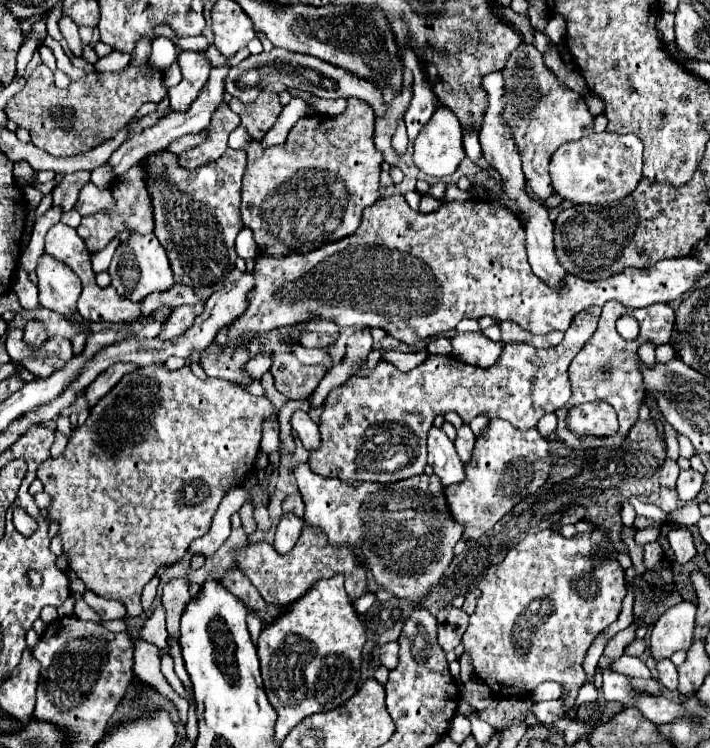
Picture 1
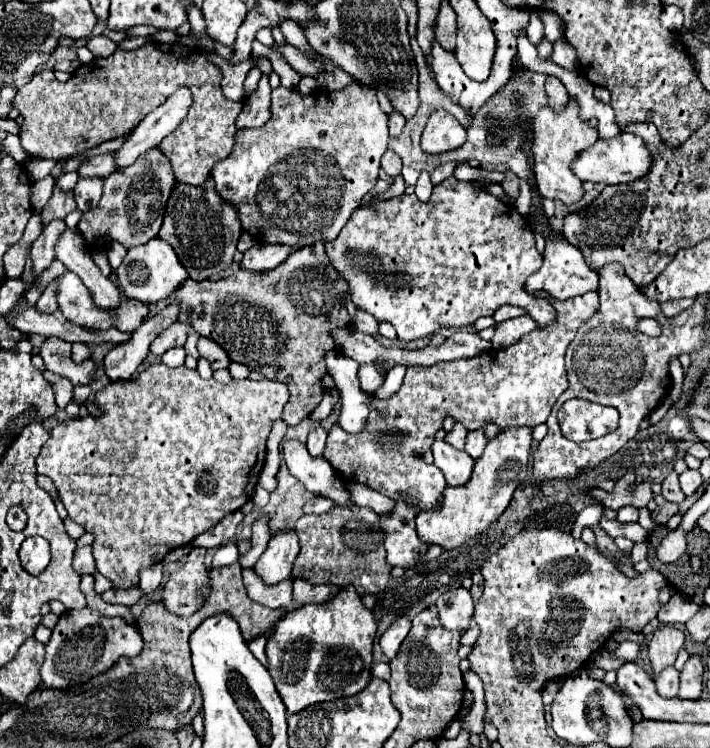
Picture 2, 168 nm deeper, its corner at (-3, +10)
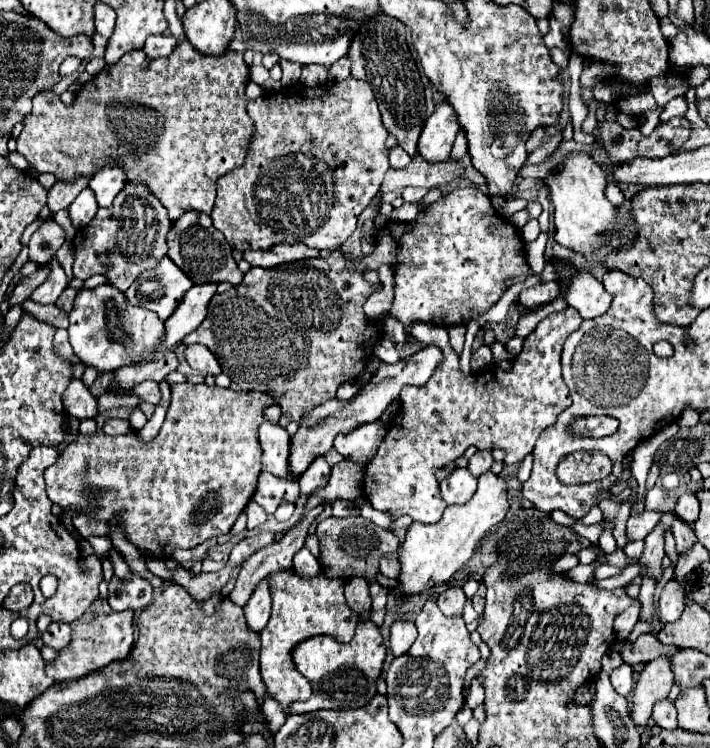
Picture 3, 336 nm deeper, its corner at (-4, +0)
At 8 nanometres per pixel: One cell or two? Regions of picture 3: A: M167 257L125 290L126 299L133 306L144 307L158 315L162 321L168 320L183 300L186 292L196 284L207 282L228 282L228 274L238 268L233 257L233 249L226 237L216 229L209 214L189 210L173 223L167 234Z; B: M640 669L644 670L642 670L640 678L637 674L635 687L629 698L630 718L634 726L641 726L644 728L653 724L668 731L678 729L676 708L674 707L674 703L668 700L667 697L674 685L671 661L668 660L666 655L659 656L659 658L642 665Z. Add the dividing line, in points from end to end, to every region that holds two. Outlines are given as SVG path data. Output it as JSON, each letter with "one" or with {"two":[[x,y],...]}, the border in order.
{"A":{"two":[[167,258],[181,270],[193,284]]},"B":{"two":[[666,697],[661,699],[652,708],[650,714],[652,723]]}}

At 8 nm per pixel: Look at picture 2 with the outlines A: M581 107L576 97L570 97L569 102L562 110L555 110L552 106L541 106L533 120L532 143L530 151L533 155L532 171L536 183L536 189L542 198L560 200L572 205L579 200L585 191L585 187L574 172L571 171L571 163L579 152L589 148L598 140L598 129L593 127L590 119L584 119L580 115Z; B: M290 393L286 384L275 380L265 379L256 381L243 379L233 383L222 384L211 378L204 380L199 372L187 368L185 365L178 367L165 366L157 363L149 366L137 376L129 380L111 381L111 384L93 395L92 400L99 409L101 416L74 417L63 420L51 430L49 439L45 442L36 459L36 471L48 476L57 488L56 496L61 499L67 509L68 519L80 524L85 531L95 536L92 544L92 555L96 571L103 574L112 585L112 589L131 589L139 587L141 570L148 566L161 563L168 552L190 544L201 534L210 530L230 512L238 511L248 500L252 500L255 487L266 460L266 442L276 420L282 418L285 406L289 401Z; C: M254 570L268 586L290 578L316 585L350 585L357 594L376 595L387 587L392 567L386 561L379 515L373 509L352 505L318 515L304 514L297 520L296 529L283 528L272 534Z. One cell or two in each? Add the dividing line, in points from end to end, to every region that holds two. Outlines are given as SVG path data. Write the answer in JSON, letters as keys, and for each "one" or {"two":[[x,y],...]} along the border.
{"A":"one","B":"one","C":{"two":[[296,529],[295,535],[298,539],[299,551],[291,564],[289,577]]}}

